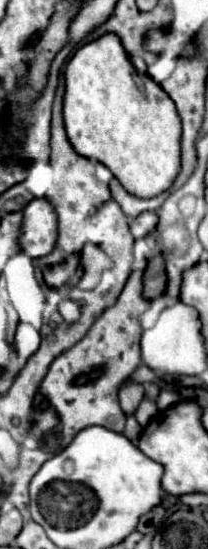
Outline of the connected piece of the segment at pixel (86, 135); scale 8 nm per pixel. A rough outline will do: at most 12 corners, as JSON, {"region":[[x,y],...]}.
{"region":[[118,35],[64,79],[74,151],[132,195],[166,191],[178,113]]}

